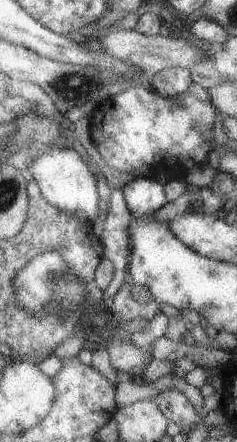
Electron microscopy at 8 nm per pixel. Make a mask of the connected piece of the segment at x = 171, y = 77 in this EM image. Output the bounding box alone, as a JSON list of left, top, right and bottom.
[153,66,195,98]

